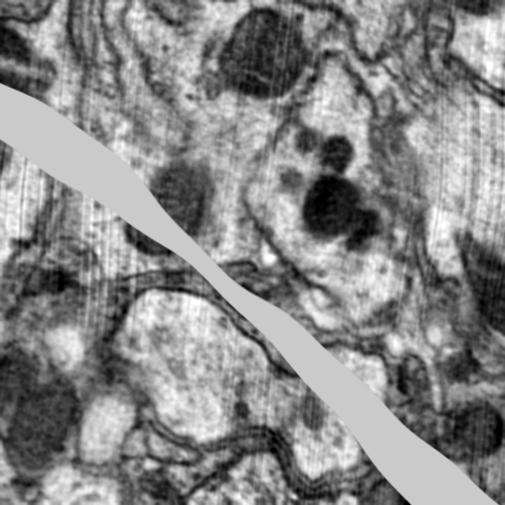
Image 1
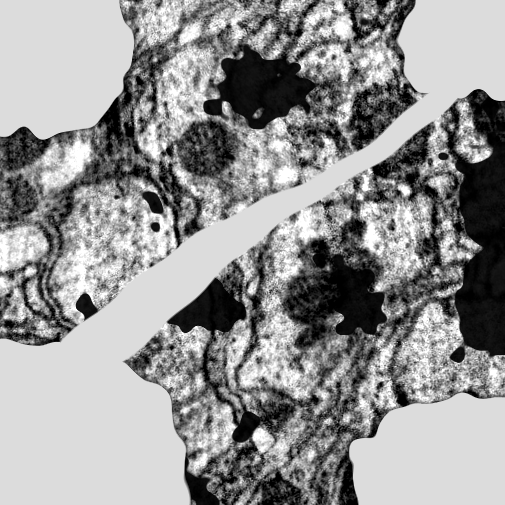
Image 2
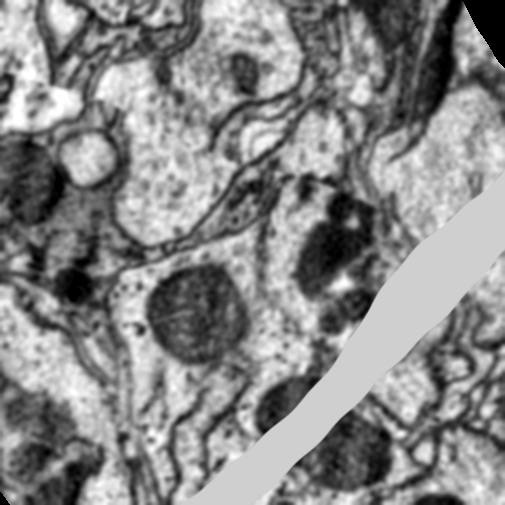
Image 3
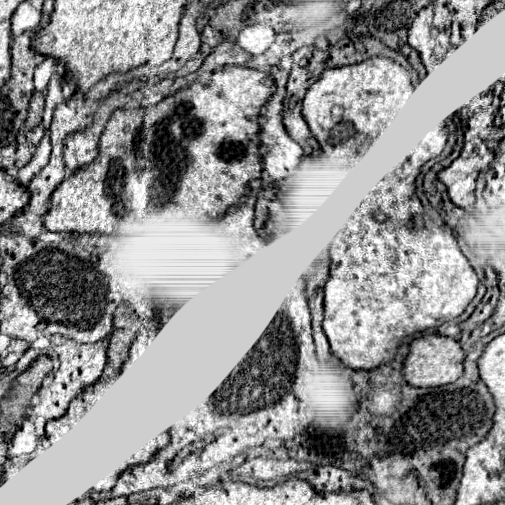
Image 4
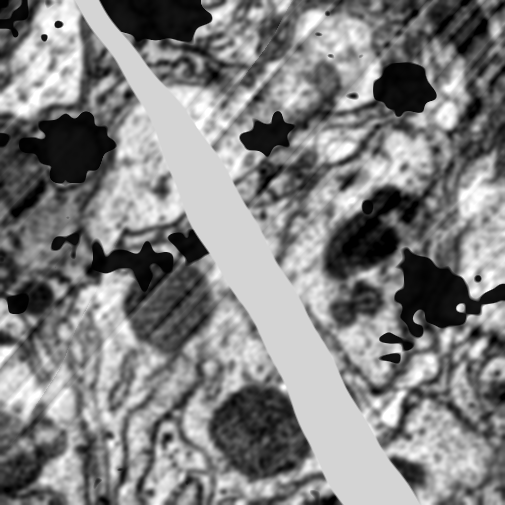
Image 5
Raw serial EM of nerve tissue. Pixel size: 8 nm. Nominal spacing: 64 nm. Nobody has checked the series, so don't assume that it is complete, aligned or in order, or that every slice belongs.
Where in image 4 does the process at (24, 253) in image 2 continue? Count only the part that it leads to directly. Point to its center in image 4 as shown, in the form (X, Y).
(435, 363)

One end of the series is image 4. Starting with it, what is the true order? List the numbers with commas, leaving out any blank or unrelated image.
4, 3, 5, 1, 2

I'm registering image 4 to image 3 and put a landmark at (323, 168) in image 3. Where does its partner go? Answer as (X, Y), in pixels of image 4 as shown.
(204, 106)

